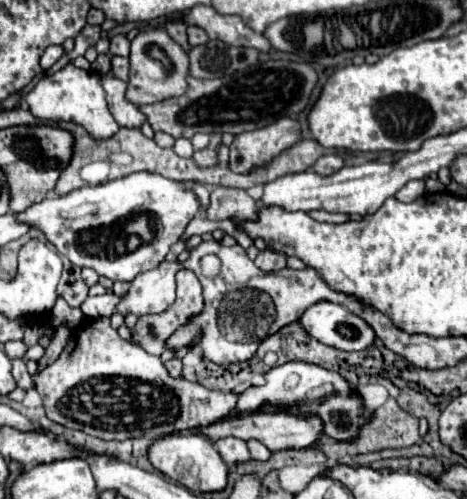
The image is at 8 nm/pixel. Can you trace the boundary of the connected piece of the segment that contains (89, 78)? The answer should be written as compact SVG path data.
M74 64L64 66L62 70L58 70L52 76L46 76L38 82L38 86L26 96L28 108L36 118L42 120L52 120L52 122L76 122L82 124L94 138L110 138L112 134L118 132L118 124L112 118L112 114L108 112L106 106L106 94L98 82L98 74L94 72L84 72L80 68L76 68Z

